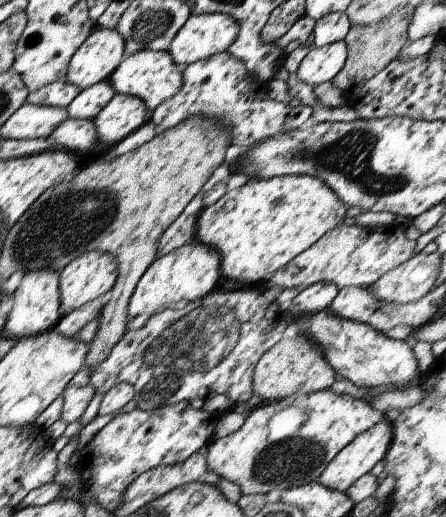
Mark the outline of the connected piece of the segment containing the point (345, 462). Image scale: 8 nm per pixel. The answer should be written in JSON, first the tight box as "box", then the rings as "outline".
{"box":[318,419,392,493],"outline":[[[382,419],[366,431],[360,432],[360,435],[357,435],[340,453],[334,456],[328,467],[320,474],[318,482],[324,487],[345,493],[357,479],[368,474],[380,460],[385,459],[392,443],[392,436],[391,422],[386,419]]]}

